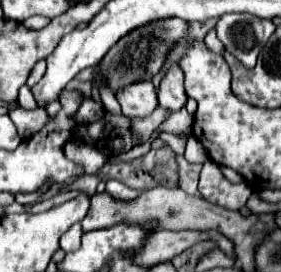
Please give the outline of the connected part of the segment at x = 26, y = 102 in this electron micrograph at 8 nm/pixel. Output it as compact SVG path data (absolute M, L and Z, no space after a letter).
M23 85L19 89L17 103L24 109L35 109L37 108L37 103L31 93L30 87Z

